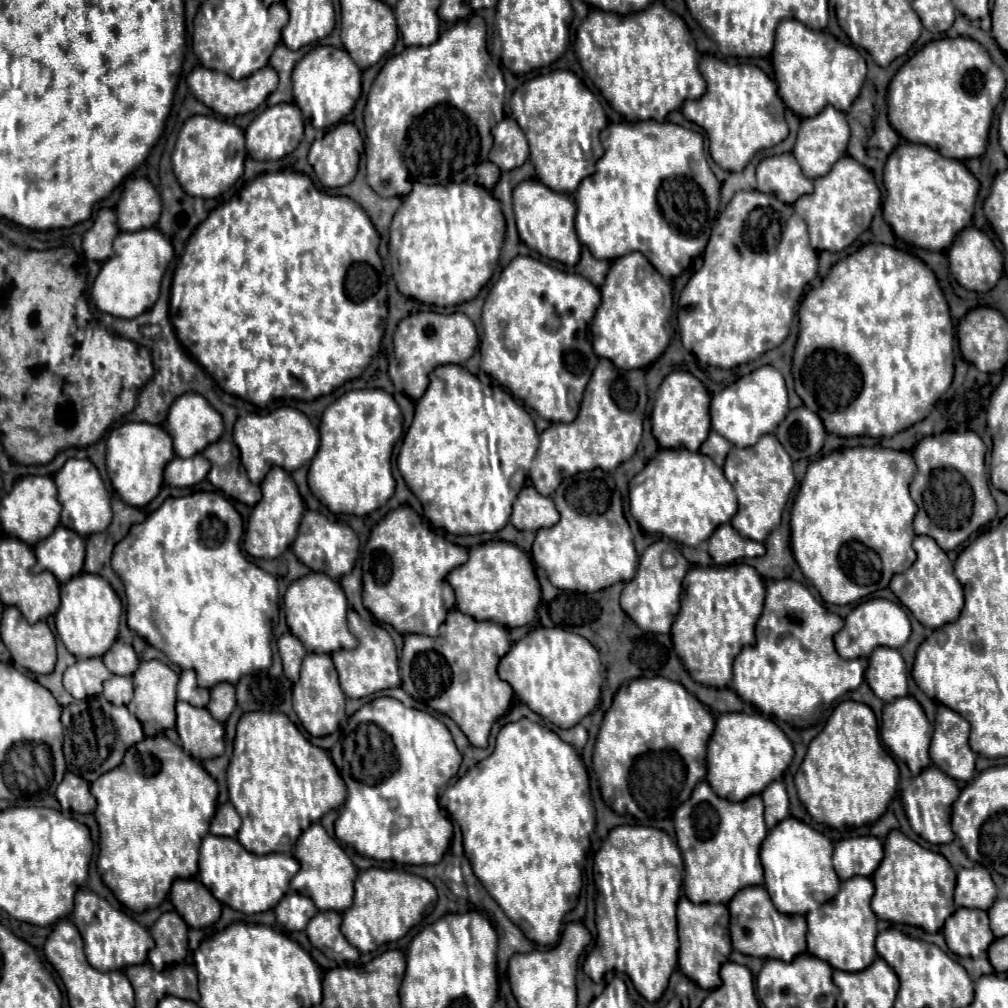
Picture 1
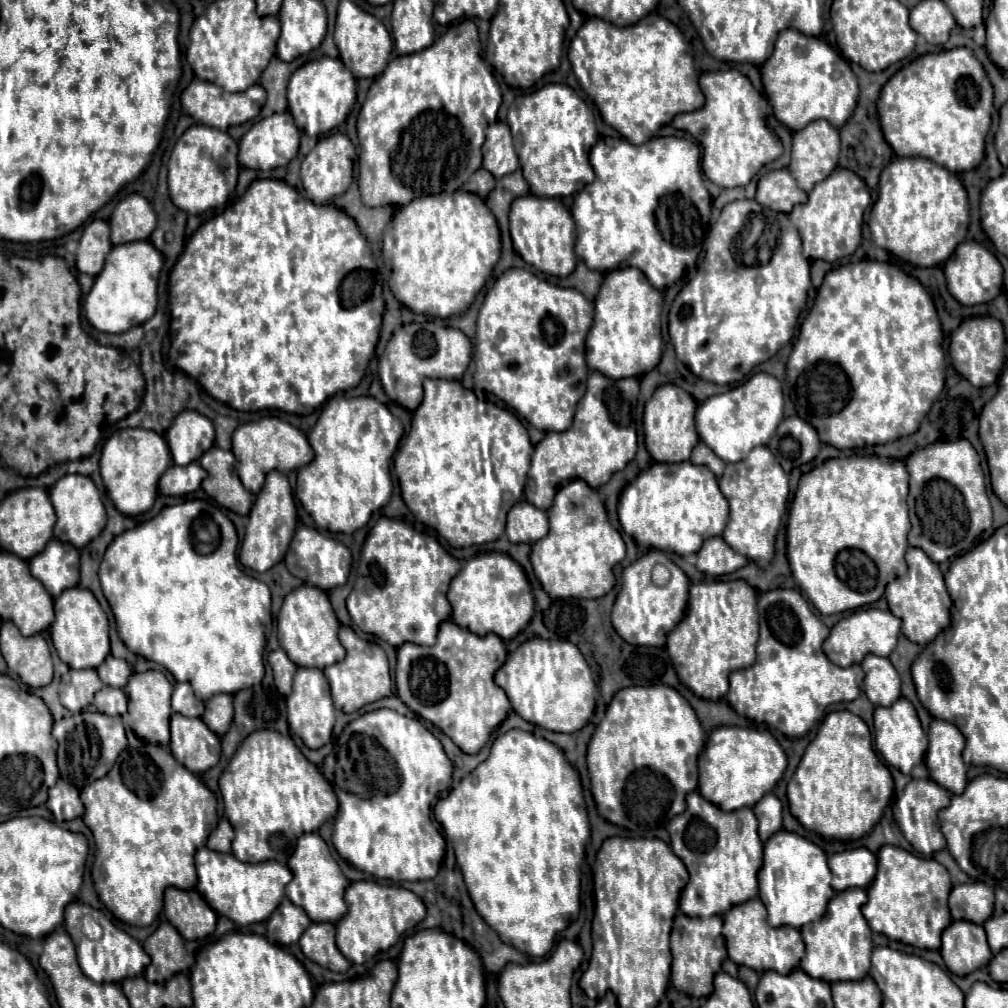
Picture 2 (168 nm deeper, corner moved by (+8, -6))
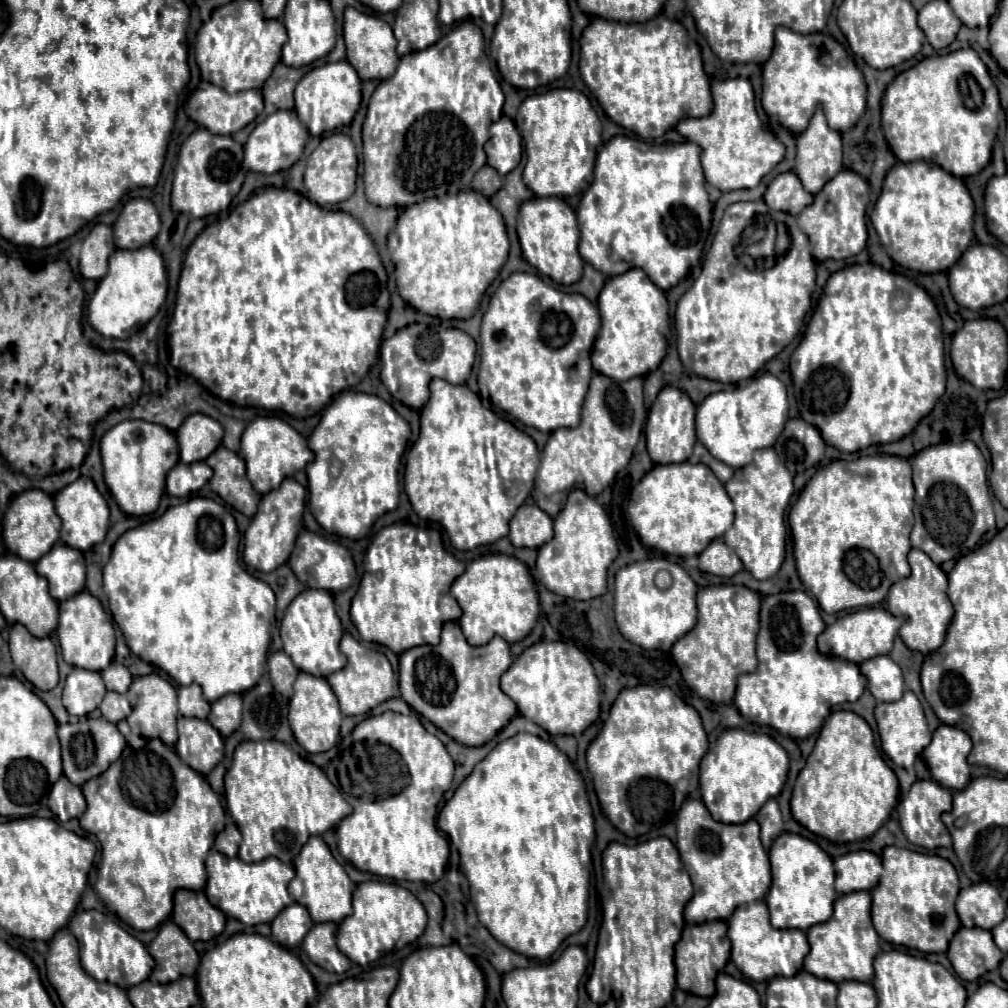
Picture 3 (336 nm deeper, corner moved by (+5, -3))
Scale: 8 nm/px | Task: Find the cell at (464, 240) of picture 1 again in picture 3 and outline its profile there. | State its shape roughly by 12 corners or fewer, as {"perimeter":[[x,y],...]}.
{"perimeter":[[472,189],[405,208],[387,246],[397,292],[471,318],[509,254]]}

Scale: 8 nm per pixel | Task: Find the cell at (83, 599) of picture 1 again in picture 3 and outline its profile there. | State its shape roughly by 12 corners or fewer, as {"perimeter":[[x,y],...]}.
{"perimeter":[[87,590],[59,602],[57,640],[71,666],[101,672],[113,620]]}

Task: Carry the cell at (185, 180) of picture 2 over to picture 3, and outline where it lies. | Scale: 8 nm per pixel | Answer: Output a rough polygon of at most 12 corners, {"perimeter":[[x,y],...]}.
{"perimeter":[[197,128],[179,150],[171,208],[225,210],[247,170],[243,146]]}

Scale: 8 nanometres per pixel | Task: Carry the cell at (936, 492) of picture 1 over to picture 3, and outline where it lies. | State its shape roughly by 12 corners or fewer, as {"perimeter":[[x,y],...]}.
{"perimeter":[[971,442],[911,460],[911,546],[935,564],[995,526],[987,462]]}

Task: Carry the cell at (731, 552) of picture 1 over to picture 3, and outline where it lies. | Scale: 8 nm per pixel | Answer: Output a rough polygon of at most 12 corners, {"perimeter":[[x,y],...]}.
{"perimeter":[[721,540],[699,554],[699,570],[733,576],[739,556]]}

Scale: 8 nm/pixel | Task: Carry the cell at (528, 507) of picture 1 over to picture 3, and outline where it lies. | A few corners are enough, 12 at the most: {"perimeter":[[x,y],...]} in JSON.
{"perimeter":[[537,504],[511,520],[517,548],[539,548],[553,536],[553,520]]}

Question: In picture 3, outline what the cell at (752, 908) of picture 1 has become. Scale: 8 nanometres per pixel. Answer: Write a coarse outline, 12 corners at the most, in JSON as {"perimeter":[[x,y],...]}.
{"perimeter":[[767,904],[739,906],[731,960],[751,980],[793,976],[809,942],[777,930]]}

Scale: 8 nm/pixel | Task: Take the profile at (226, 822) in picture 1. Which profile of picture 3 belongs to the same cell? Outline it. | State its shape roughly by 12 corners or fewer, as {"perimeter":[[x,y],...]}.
{"perimeter":[[227,822],[215,838],[215,850],[237,856],[241,832]]}

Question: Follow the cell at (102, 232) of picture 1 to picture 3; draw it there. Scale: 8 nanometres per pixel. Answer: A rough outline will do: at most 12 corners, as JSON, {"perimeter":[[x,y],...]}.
{"perimeter":[[97,224],[83,242],[79,272],[101,280],[115,250],[113,232]]}

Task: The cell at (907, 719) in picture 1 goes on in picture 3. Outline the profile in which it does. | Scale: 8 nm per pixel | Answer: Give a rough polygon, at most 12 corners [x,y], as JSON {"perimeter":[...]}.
{"perimeter":[[917,696],[877,704],[881,748],[905,770],[931,742]]}

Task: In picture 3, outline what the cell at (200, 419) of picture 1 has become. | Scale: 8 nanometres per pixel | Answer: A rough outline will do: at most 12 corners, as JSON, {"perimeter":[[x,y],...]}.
{"perimeter":[[191,414],[177,428],[181,462],[205,460],[221,444],[211,416]]}

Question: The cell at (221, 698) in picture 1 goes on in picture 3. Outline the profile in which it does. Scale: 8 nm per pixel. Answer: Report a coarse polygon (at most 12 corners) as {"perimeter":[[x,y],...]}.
{"perimeter":[[241,696],[211,704],[207,718],[225,738],[241,724]]}

